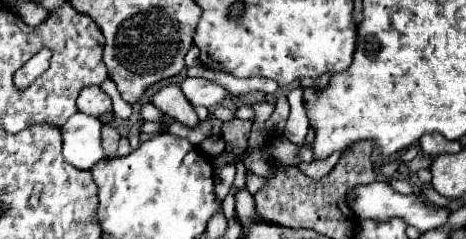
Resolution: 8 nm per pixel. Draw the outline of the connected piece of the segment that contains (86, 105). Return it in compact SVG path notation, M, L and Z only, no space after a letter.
M89 86L79 92L77 108L89 116L101 116L111 110L111 100L105 96L105 92L101 92L99 86Z

